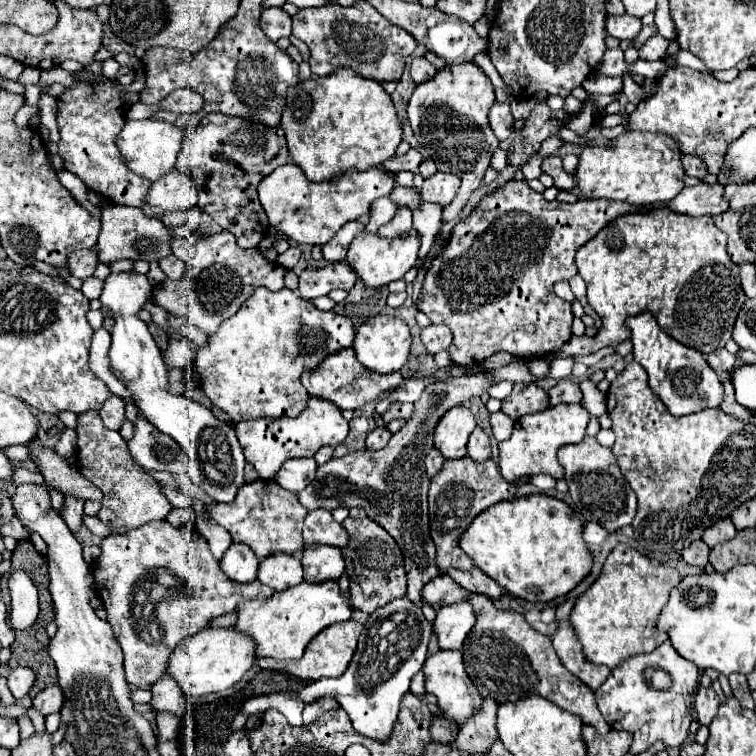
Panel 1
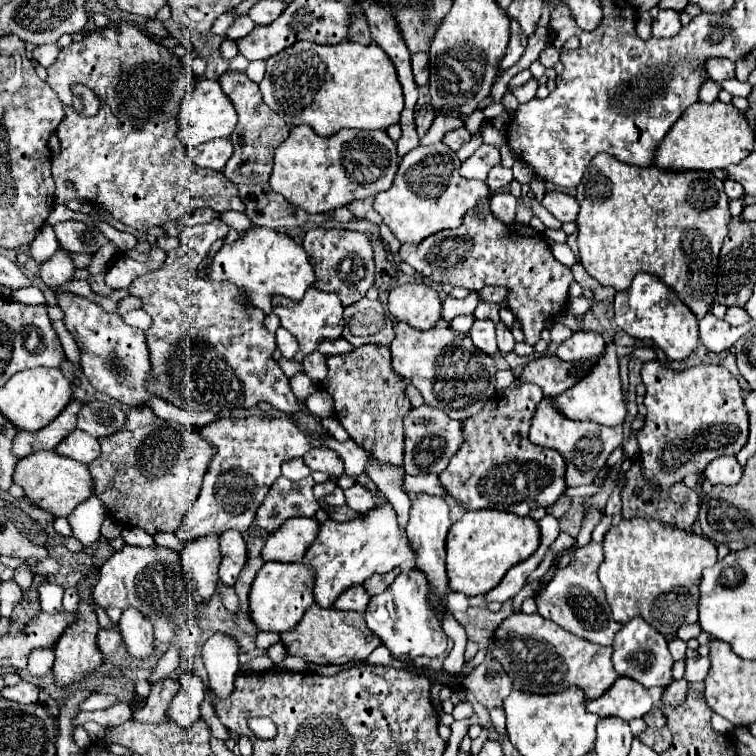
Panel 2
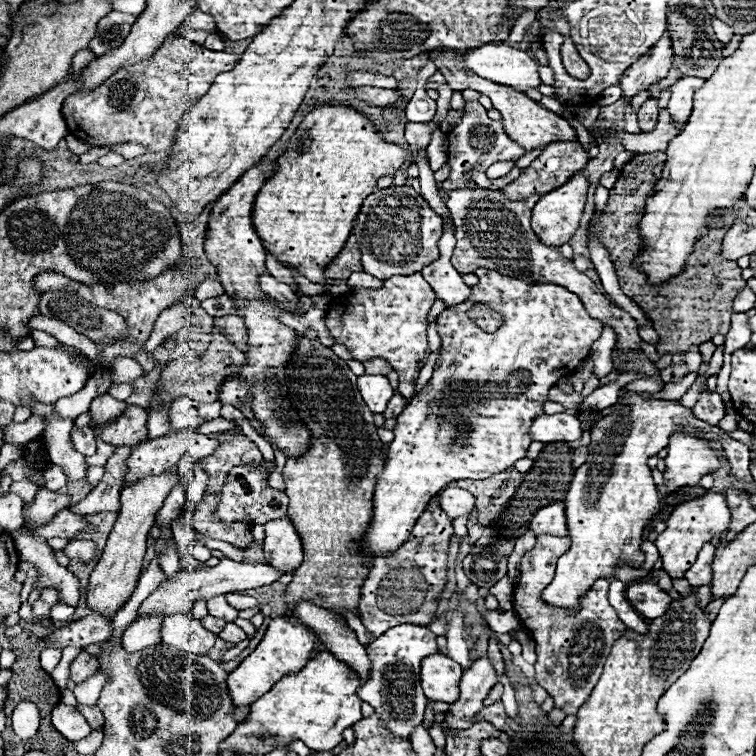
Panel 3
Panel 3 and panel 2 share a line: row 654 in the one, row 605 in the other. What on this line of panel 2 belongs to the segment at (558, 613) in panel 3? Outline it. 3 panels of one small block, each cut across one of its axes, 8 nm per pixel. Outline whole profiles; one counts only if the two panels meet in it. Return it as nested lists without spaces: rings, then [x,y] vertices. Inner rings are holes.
[[[590,542],[584,548],[576,548],[572,562],[566,568],[558,568],[556,576],[538,592],[536,604],[538,614],[554,620],[560,628],[576,634],[578,638],[584,638],[588,642],[600,644],[600,646],[612,646],[616,632],[622,628],[612,616],[610,608],[606,604],[602,584],[598,580],[598,566],[602,562],[602,544]]]

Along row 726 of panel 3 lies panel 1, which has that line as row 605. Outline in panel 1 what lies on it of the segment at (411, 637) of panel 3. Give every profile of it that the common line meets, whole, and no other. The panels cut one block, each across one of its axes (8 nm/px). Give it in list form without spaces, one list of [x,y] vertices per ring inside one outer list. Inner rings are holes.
[[[406,596],[392,600],[390,604],[386,604],[384,608],[376,610],[370,616],[360,634],[358,650],[340,678],[318,680],[300,688],[298,692],[274,692],[274,694],[252,696],[242,704],[240,712],[248,716],[262,716],[266,710],[278,710],[280,714],[284,714],[288,724],[302,726],[302,710],[306,704],[322,696],[334,696],[350,716],[350,722],[356,732],[372,740],[386,742],[398,718],[398,704],[410,688],[410,680],[424,666],[426,646],[430,636],[432,636],[432,624],[424,618],[422,610],[416,604],[412,604]],[[386,624],[388,626],[392,624],[392,630],[380,632],[382,626]]]

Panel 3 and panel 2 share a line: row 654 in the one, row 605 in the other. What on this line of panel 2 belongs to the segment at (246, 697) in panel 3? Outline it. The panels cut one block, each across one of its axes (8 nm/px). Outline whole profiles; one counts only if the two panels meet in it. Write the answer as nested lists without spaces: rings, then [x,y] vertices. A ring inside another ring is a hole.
[[[266,562],[252,586],[250,586],[250,620],[256,624],[258,632],[288,632],[294,628],[300,618],[304,616],[306,608],[314,604],[312,596],[312,576],[310,568],[304,568],[300,562],[298,564],[274,564]]]

